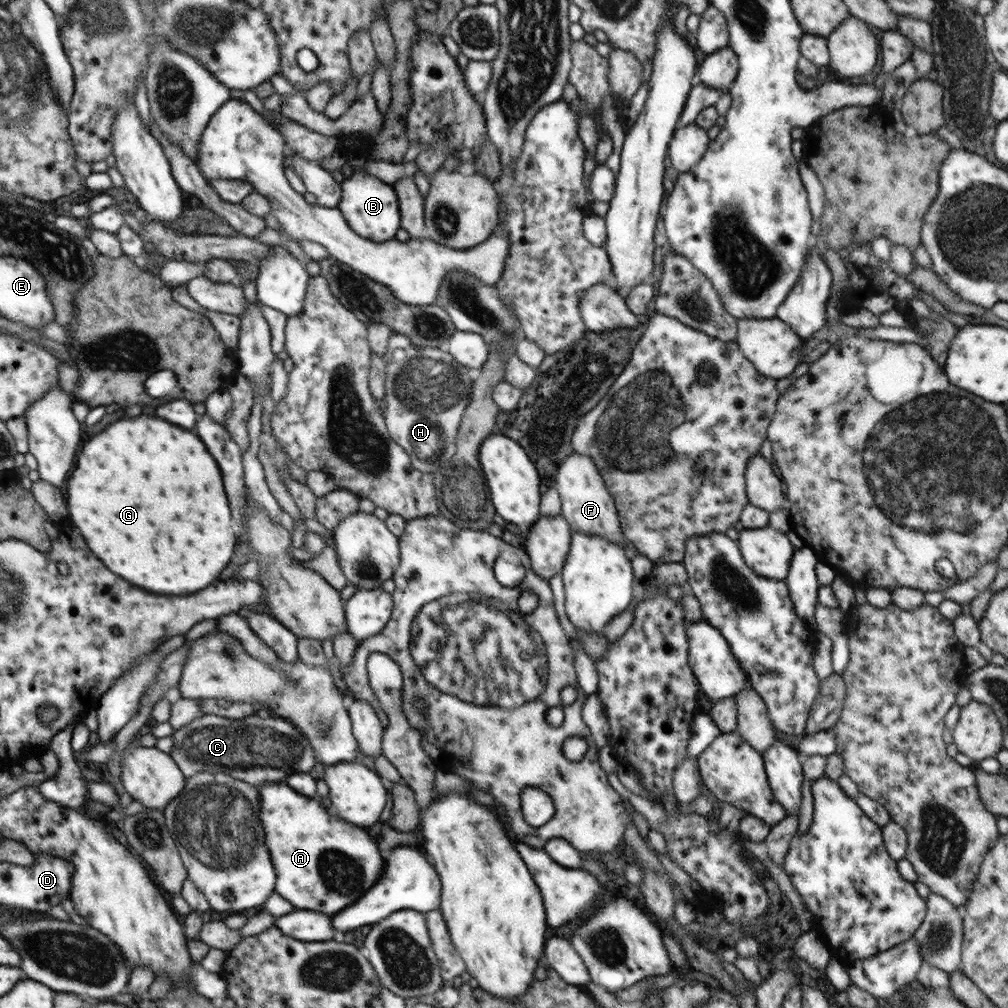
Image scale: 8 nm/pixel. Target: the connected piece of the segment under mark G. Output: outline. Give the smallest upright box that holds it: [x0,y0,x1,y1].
[65,416,236,594]

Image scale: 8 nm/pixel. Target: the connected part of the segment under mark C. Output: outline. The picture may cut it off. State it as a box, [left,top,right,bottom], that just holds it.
[169,714,317,786]

